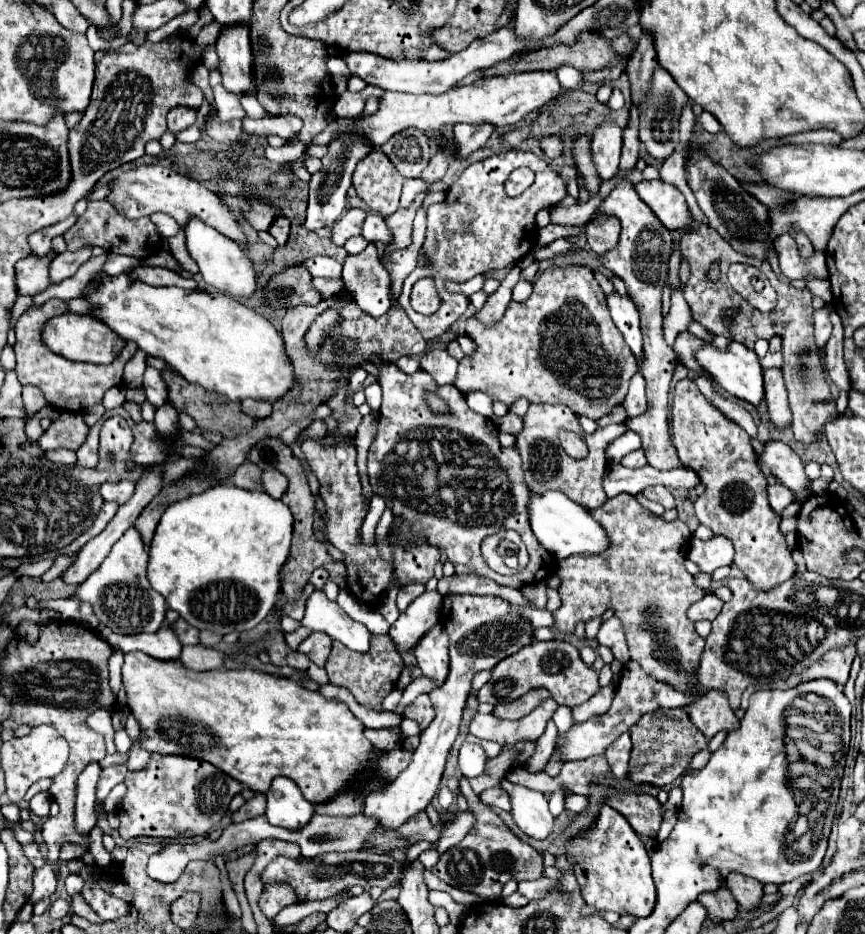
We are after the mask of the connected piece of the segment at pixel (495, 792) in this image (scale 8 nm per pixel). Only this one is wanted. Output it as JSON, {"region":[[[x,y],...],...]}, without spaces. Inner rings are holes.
{"region":[[[494,786],[494,788],[488,788],[480,794],[480,800],[488,806],[496,806],[496,808],[502,808],[506,812],[512,810],[510,806],[510,796],[506,790],[502,790],[502,786]]]}

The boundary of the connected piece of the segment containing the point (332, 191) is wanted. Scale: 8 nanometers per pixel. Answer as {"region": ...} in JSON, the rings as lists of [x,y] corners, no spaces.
{"region":[[[344,132],[330,142],[328,154],[322,158],[322,168],[316,174],[312,174],[312,178],[310,178],[308,214],[304,220],[306,230],[314,232],[320,228],[330,228],[340,218],[340,214],[346,208],[346,192],[352,186],[352,174],[356,170],[356,164],[360,160],[364,160],[372,150],[374,150],[372,142],[354,132]]]}

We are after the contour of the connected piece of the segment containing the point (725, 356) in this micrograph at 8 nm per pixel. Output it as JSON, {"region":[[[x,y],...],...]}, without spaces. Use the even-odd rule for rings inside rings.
{"region":[[[732,342],[726,350],[718,350],[718,348],[706,344],[696,352],[696,360],[700,362],[700,366],[706,372],[710,372],[716,386],[726,390],[728,394],[732,394],[732,396],[736,396],[740,400],[746,400],[752,406],[760,406],[760,402],[764,400],[762,366],[760,366],[760,360],[758,360],[754,350],[748,350],[746,346],[740,346],[740,342]]]}

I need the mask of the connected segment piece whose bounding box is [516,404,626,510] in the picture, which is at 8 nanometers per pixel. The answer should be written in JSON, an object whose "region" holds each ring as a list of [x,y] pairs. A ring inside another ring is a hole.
{"region":[[[530,404],[530,408],[524,416],[524,430],[522,430],[522,434],[518,434],[518,440],[516,440],[516,450],[520,452],[522,462],[524,462],[524,476],[526,476],[528,488],[534,494],[544,494],[548,490],[560,490],[568,498],[572,498],[574,502],[578,502],[590,510],[602,506],[604,500],[608,500],[606,492],[602,488],[602,478],[608,468],[606,448],[610,446],[610,442],[614,442],[624,432],[626,432],[624,424],[610,424],[606,428],[598,428],[594,434],[584,434],[578,424],[578,416],[572,410],[568,410],[568,406],[564,406],[564,404],[554,404],[554,406],[552,404]],[[560,430],[570,430],[570,432],[582,434],[586,438],[590,452],[584,460],[568,458],[568,454],[562,450],[562,446],[558,442]]]}

